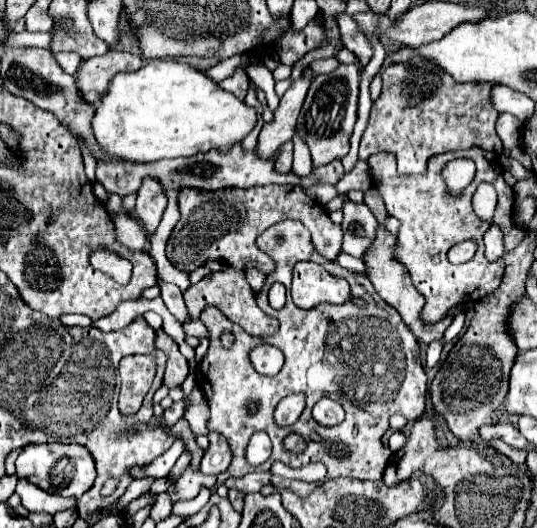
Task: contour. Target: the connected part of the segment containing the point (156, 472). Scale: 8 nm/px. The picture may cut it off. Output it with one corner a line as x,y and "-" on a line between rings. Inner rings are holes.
176,442
166,454
158,456
150,466
132,468
132,470
130,470
130,476
132,476
134,480
138,480
138,478
148,478
148,476
152,476
152,478
164,478
164,476
168,476
170,470
172,470
172,466
174,466
174,462
176,462
178,456
182,454
182,448
184,448
182,442

